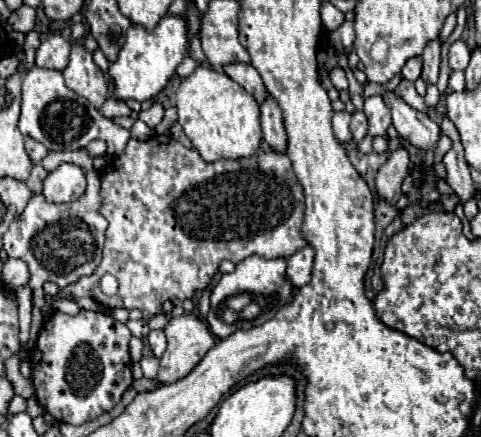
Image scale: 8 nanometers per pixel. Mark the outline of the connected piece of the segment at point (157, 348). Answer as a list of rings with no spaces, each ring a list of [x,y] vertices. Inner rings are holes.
[[[151,330],[149,336],[147,336],[147,342],[149,342],[153,354],[155,354],[157,358],[161,358],[163,352],[165,352],[165,348],[167,348],[167,340],[165,340],[163,330]]]

